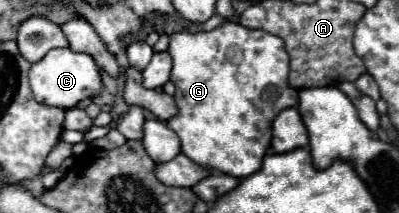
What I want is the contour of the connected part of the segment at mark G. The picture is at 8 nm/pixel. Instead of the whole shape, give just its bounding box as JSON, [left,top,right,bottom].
[167,21,297,179]

